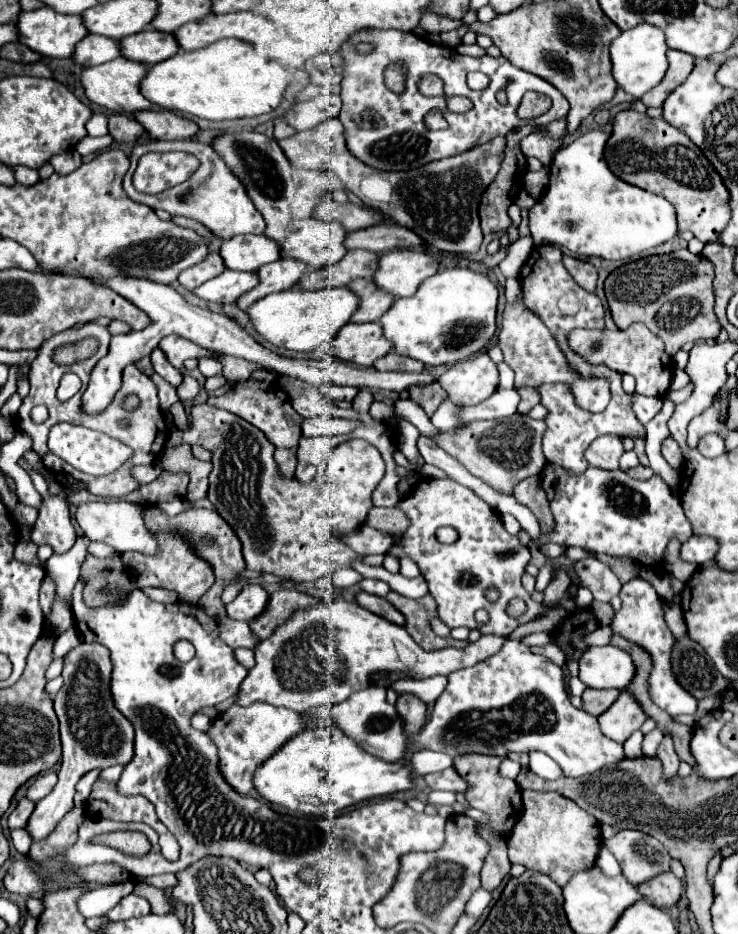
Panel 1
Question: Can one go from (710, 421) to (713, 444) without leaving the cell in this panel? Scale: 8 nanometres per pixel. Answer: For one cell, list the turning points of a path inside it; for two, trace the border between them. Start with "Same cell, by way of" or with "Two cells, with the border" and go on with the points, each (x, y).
Two cells, with the border (697, 449), (699, 441), (706, 434), (724, 434)

